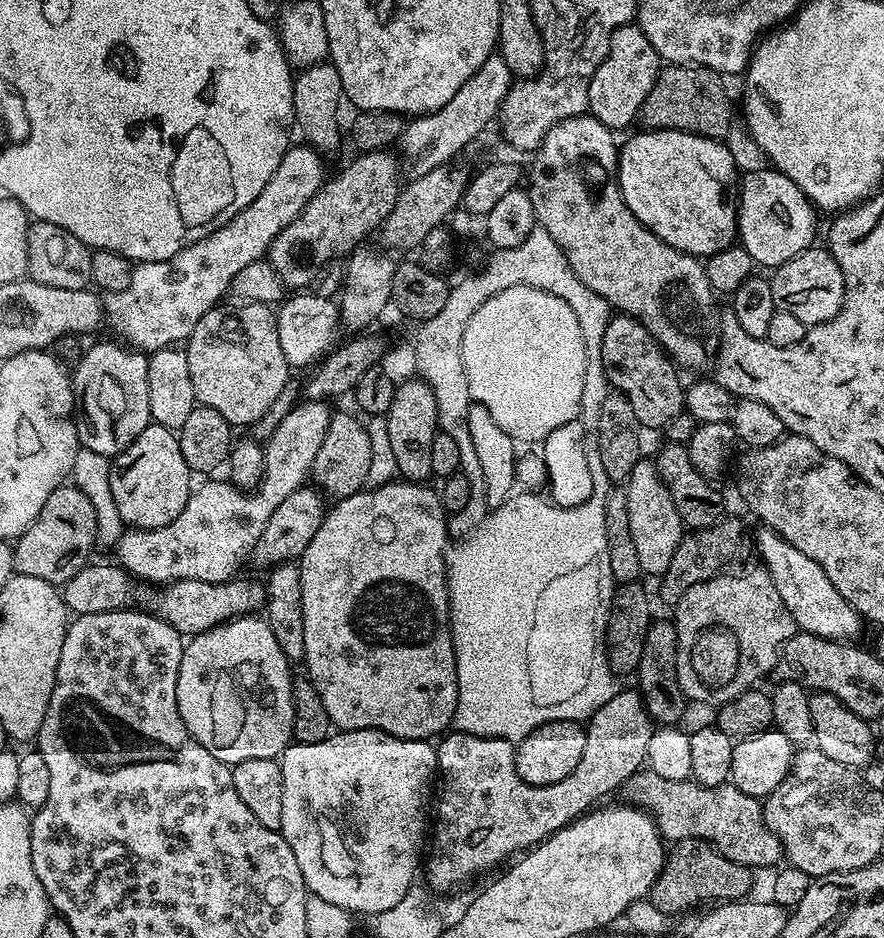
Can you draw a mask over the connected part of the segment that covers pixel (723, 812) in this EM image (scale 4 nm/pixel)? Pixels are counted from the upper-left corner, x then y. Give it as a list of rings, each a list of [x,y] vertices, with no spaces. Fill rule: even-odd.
[[[641,770],[625,782],[622,796],[627,803],[649,813],[665,841],[704,840],[712,844],[730,862],[759,870],[771,864],[779,865],[784,856],[780,839],[766,826],[764,805],[750,794],[742,794],[733,784],[702,786],[695,780],[671,780]]]

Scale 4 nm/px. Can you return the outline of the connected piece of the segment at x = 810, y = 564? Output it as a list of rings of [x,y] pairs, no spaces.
[[[757,527],[756,548],[760,551],[762,566],[770,574],[774,587],[778,589],[778,595],[790,610],[797,629],[820,636],[823,640],[839,640],[852,642],[860,632],[862,618],[838,590],[834,590],[834,582],[822,570],[814,558],[806,558],[802,550],[790,546],[786,538],[782,538],[773,528]]]

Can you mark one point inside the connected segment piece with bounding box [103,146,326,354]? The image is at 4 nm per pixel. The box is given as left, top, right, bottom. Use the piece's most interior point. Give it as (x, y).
(165, 300)

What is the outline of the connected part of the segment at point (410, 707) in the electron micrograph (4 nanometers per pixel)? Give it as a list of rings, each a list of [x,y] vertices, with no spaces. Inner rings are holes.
[[[395,478],[388,484],[377,488],[365,487],[353,496],[335,501],[325,511],[322,526],[318,526],[318,534],[310,538],[310,546],[306,546],[304,555],[298,561],[302,578],[302,622],[306,622],[306,654],[302,664],[303,667],[308,667],[306,678],[314,686],[314,690],[318,690],[318,698],[322,698],[322,706],[326,706],[326,714],[337,729],[353,732],[369,728],[403,740],[431,741],[432,736],[439,737],[452,728],[454,710],[458,706],[458,674],[448,601],[446,553],[450,547],[450,520],[440,501],[439,491],[435,487],[428,487],[432,486],[424,482]]]

